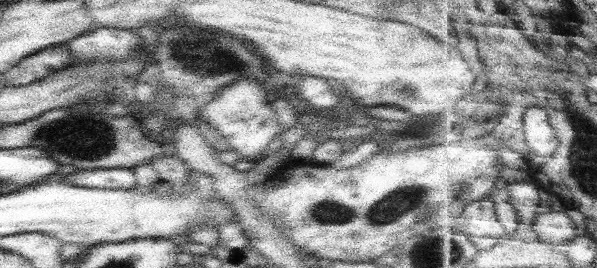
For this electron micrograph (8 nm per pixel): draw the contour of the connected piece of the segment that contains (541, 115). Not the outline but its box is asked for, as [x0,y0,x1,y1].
[524,107,558,156]

